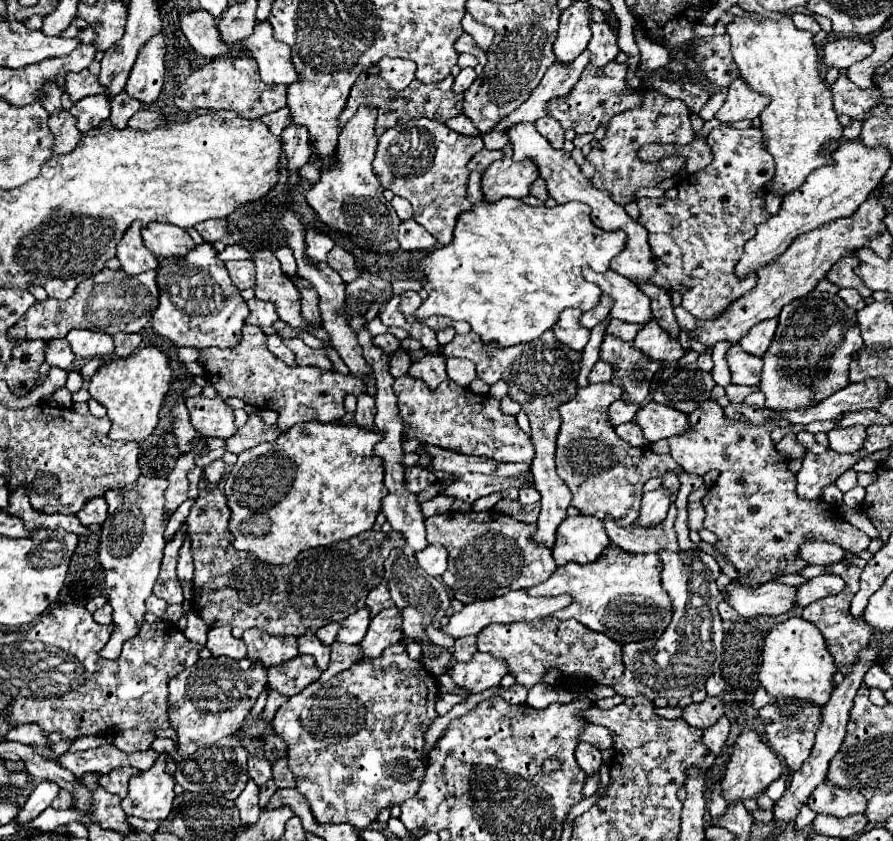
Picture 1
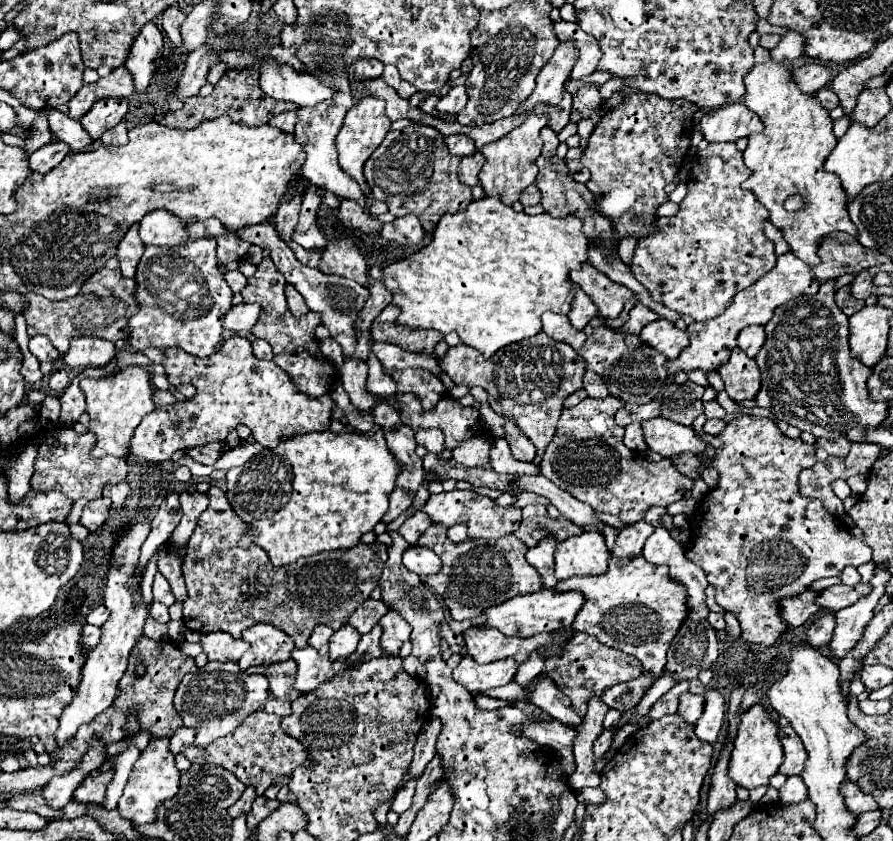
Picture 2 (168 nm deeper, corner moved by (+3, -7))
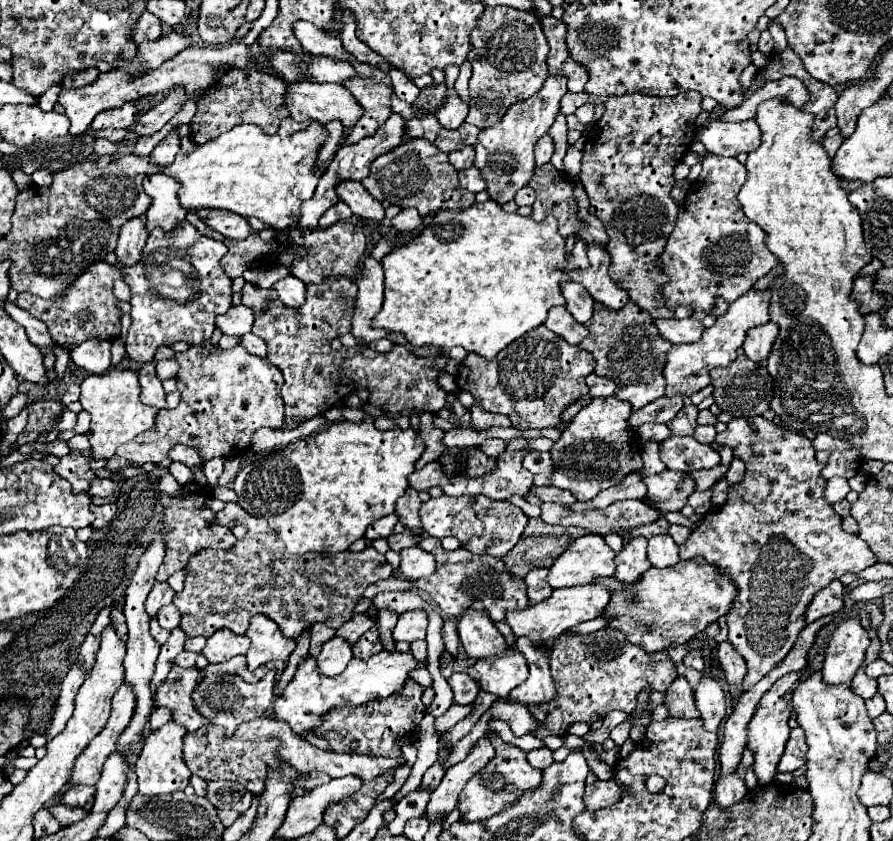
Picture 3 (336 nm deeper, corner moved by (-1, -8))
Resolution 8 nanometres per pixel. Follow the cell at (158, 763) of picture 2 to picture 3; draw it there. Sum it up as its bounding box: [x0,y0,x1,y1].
[135,723,191,795]

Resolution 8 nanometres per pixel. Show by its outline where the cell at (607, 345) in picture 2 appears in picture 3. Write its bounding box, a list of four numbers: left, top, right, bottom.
[579,301,671,409]

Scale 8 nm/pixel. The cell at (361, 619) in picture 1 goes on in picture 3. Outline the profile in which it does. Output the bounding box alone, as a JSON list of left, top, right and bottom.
[317,637,353,677]

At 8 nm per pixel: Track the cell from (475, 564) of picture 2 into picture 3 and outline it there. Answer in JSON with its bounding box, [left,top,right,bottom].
[417,537,529,621]

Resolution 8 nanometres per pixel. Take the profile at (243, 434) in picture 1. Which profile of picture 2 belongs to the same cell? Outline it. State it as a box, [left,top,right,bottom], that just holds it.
[187,442,225,466]

